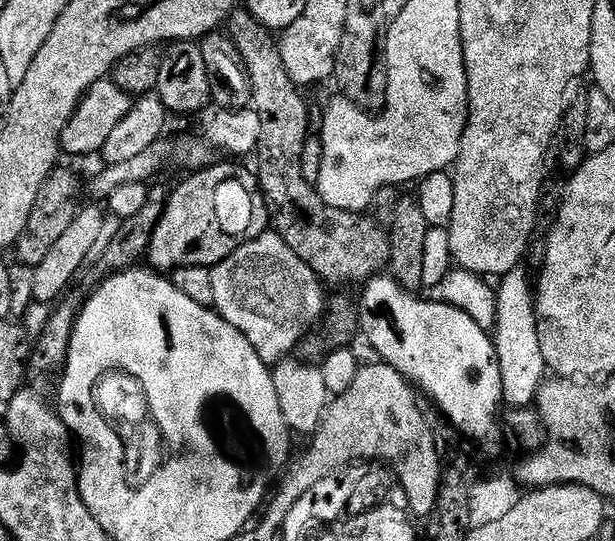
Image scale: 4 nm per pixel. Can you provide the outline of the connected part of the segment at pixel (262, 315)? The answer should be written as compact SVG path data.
M275 230L236 248L230 258L211 269L214 278L214 308L230 326L234 326L265 364L275 366L291 357L300 339L320 323L326 307L325 285L282 242Z

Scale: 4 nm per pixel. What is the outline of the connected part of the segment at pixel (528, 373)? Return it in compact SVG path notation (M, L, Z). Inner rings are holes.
M519 267L508 272L501 277L495 291L496 320L492 337L502 374L503 401L509 407L529 407L548 372L538 339L534 286L525 270Z

